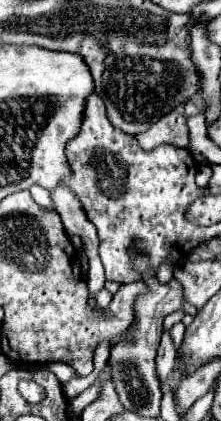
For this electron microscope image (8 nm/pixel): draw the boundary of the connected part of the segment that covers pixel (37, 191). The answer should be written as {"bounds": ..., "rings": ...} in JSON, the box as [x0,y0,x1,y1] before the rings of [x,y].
{"bounds":[28,185,52,209],"rings":[[[32,185],[28,191],[30,191],[30,193],[32,193],[32,197],[36,199],[36,203],[40,203],[42,207],[52,209],[52,199],[50,199],[48,189],[44,189],[44,187],[40,187],[40,185]]]}

